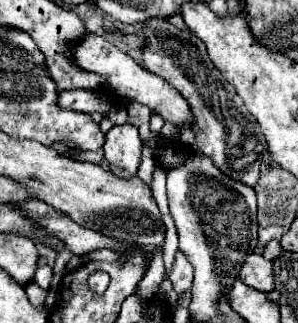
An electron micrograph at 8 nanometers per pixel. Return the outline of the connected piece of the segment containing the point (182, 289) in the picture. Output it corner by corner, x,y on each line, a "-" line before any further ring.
177,251
175,255
175,263
173,263
173,271
169,275
175,291
179,293
179,297
183,297
189,289
191,289
191,283
193,283
193,267
191,263
187,263
187,257

